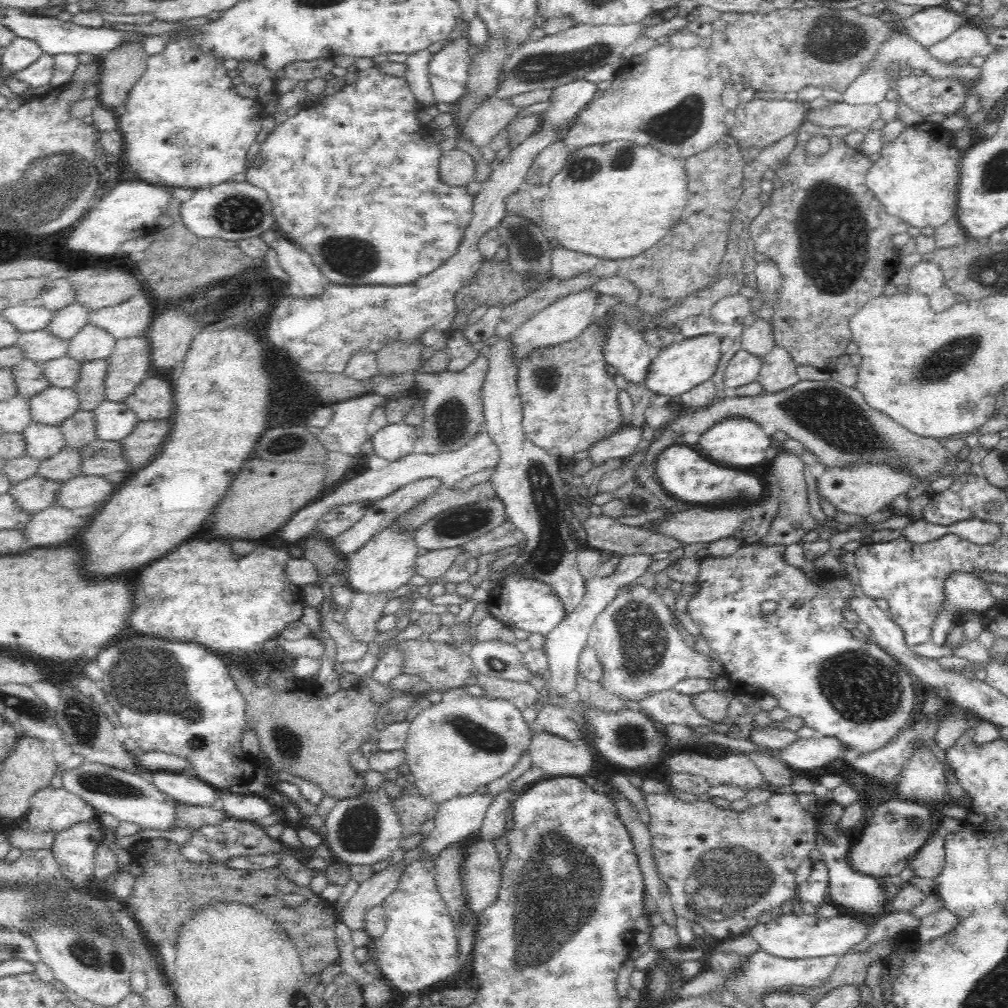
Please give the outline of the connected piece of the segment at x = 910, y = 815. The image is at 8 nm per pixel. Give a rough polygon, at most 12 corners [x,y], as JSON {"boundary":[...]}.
{"boundary":[[894,798],[849,852],[856,873],[887,876],[937,833],[932,807]]}

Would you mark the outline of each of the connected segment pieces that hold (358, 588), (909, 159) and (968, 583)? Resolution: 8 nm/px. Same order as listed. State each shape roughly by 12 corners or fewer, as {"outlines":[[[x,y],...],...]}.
{"outlines":[[[392,523],[345,559],[355,593],[392,596],[414,575],[413,532]],[[939,120],[883,145],[865,183],[914,228],[957,216],[959,164]],[[955,572],[945,582],[945,603],[931,640],[944,646],[953,615],[996,603],[994,583]]]}

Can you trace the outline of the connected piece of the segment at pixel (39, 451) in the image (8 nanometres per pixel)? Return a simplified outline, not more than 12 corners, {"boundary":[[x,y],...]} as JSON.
{"boundary":[[31,422],[22,430],[24,455],[38,460],[64,449],[58,426]]}

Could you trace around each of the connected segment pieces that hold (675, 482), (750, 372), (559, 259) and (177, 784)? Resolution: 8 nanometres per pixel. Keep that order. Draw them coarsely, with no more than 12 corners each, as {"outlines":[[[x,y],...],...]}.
{"outlines":[[[686,444],[657,456],[656,485],[670,497],[748,509],[763,476],[722,468]],[[740,350],[728,362],[723,384],[730,392],[756,382],[762,357]],[[554,245],[551,276],[558,280],[592,270],[596,257]],[[189,774],[152,780],[179,805],[215,808],[219,790]]]}

